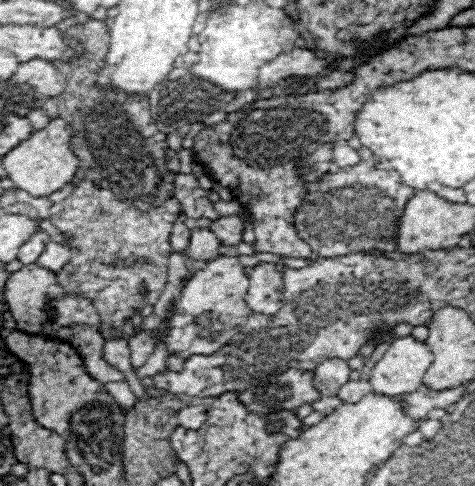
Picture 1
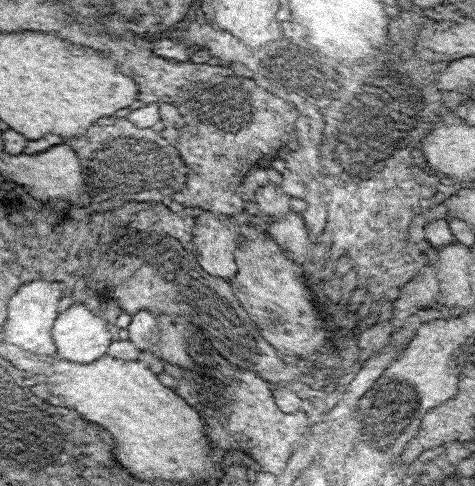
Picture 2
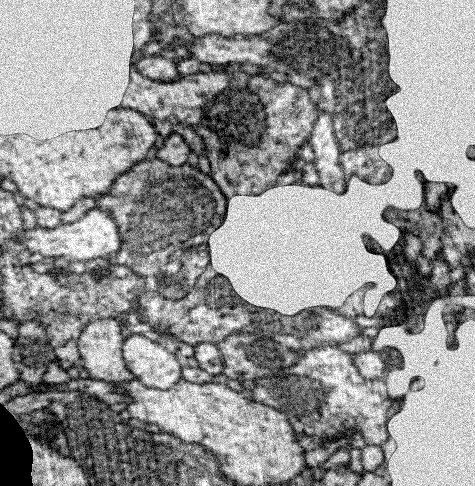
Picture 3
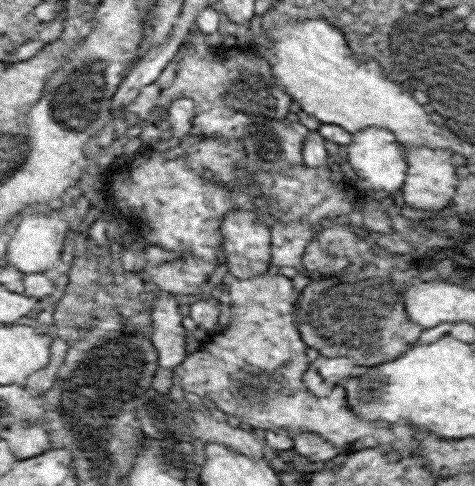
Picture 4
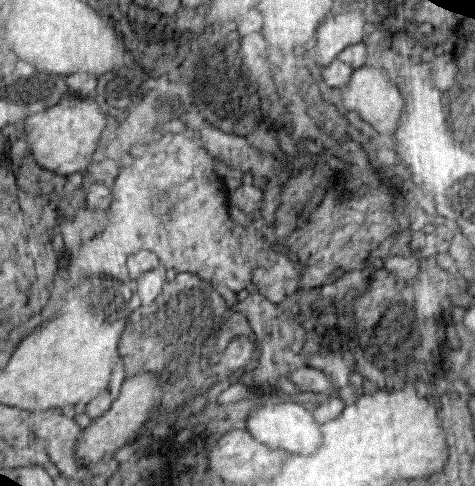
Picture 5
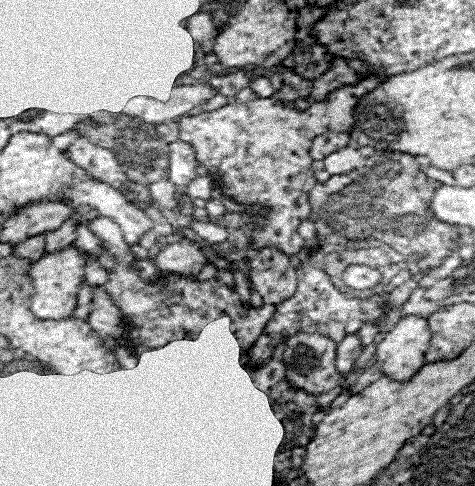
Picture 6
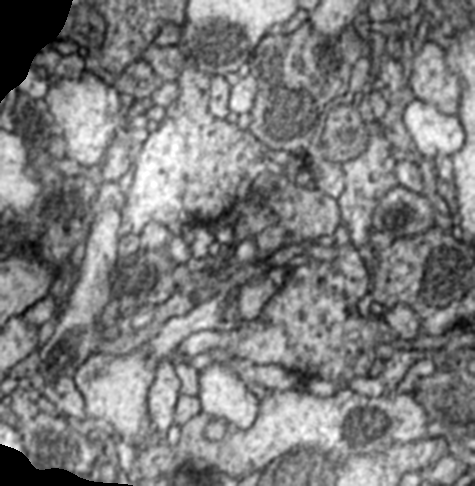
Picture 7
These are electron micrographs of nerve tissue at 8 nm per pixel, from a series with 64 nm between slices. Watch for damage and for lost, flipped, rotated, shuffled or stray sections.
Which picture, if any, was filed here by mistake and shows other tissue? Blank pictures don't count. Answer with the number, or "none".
none

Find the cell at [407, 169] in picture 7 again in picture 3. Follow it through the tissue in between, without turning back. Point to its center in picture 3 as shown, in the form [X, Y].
[209, 357]

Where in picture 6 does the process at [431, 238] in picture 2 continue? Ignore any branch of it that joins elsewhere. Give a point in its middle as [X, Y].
[63, 238]

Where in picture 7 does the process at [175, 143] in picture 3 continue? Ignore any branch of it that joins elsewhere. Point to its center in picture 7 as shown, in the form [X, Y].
[242, 97]

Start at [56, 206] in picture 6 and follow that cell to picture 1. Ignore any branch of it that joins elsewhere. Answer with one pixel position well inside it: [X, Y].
[3, 237]

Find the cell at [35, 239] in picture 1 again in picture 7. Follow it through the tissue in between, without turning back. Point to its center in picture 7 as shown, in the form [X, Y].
[188, 407]

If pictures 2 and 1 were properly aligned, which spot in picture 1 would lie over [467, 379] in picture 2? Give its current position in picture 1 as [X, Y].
[22, 399]

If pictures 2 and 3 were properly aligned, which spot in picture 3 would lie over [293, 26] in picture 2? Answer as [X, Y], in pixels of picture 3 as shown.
[294, 6]

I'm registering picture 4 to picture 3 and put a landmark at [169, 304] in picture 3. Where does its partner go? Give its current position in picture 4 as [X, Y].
[341, 216]

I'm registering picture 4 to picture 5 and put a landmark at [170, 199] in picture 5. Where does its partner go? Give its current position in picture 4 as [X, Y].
[244, 377]

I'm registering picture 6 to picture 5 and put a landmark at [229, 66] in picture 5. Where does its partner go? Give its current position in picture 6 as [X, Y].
[109, 139]

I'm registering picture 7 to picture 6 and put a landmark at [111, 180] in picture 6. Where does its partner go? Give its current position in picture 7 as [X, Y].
[159, 317]

